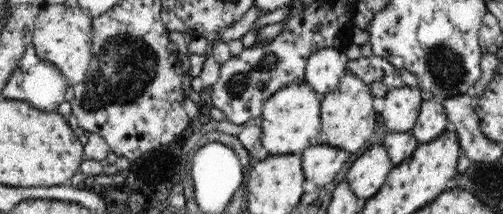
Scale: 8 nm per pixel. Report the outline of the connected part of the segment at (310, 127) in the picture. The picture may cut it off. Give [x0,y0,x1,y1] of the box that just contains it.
[261,81,321,153]

